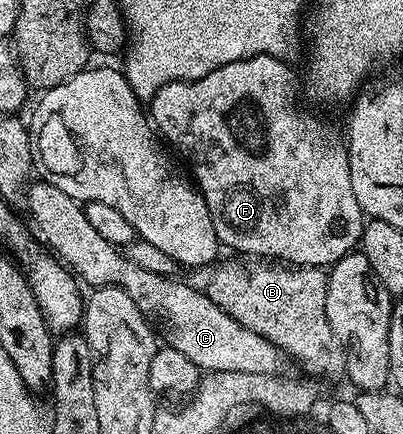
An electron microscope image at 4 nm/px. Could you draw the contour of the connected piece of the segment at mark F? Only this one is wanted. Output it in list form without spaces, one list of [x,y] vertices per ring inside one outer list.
[[[270,54],[256,55],[248,59],[240,59],[236,63],[228,63],[224,67],[216,67],[216,71],[208,71],[195,81],[173,81],[148,102],[148,113],[152,124],[159,134],[171,146],[182,152],[181,160],[190,164],[189,176],[201,193],[204,203],[208,203],[208,215],[212,215],[212,227],[216,227],[216,235],[223,246],[235,249],[238,253],[247,253],[250,259],[277,259],[291,267],[329,267],[335,265],[344,255],[355,252],[362,240],[364,214],[360,203],[356,203],[356,194],[352,191],[350,178],[350,160],[346,154],[347,142],[329,125],[310,113],[305,113],[298,106],[298,89],[294,86],[294,73],[281,57]]]

